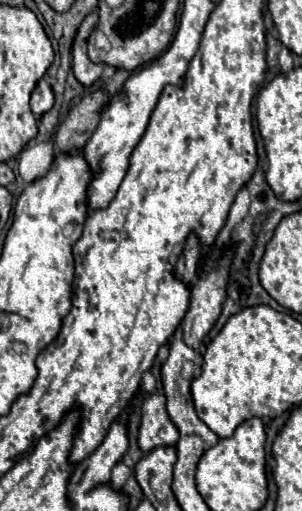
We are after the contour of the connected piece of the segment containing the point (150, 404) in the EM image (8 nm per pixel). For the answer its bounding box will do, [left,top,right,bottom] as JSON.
[138,393,178,453]

